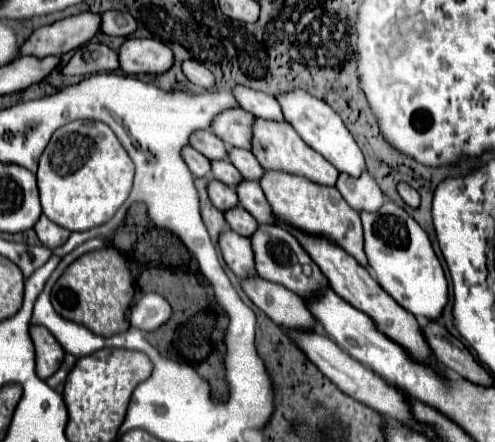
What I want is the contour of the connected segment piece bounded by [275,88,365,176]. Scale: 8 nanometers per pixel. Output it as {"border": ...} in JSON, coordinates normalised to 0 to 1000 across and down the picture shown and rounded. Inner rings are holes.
{"border":[[[616,199],[564,208],[556,222],[568,235],[576,271],[596,290],[596,299],[608,308],[608,317],[620,330],[628,330],[636,344],[644,344],[657,362],[665,362],[685,389],[725,398],[737,385],[737,362],[733,362],[733,348],[729,348],[721,321],[713,317],[709,299],[697,290],[689,262],[665,235],[657,235],[657,226],[624,213]]]}

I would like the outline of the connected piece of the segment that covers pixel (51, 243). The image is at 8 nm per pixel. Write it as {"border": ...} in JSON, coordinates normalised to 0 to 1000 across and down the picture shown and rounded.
{"border":[[[83,489],[67,516],[71,516],[83,552],[95,557],[95,561],[103,561],[103,566],[115,561],[115,557],[123,557],[139,538],[139,529],[143,529],[139,520],[131,520],[131,516],[115,511],[111,502],[103,502],[95,489]]]}

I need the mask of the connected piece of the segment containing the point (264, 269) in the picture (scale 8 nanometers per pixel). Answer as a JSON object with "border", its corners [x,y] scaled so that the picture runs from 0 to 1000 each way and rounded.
{"border":[[[523,507],[523,516],[503,543],[507,543],[511,575],[515,575],[515,611],[527,629],[560,638],[600,661],[608,674],[628,670],[644,652],[661,647],[661,629],[648,620],[644,602],[624,584],[624,575],[608,561],[608,552],[580,520],[564,511],[547,511],[547,507]]]}

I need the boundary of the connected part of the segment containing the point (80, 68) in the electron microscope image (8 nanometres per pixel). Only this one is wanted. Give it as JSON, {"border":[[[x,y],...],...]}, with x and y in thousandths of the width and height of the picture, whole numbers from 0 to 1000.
{"border":[[[180,95],[147,122],[135,149],[123,154],[123,167],[131,172],[168,172],[168,167],[192,167],[204,158],[232,158],[236,145],[236,118],[220,113],[212,100]]]}

